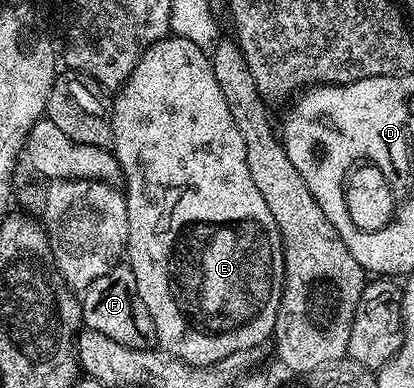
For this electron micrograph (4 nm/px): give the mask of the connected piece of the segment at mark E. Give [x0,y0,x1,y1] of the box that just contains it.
[111,34,285,368]

